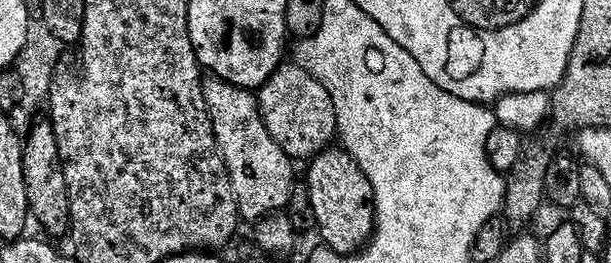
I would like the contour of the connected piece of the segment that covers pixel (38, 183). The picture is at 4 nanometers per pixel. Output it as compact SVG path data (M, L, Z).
M52 122L41 123L24 144L25 184L29 190L29 201L34 216L41 218L41 223L53 235L70 234L73 226L73 190L70 189L65 172L64 153L61 142Z

